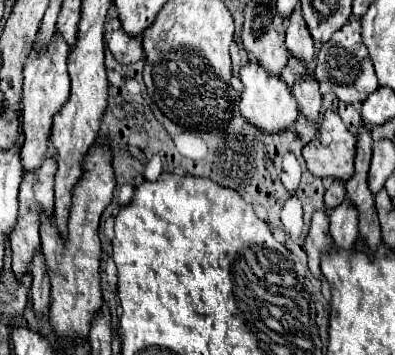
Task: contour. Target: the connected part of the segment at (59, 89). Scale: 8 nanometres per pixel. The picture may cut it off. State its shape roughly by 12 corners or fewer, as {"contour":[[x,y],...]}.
{"contour":[[67,45],[23,69],[23,173],[47,155],[55,113],[69,99]]}

